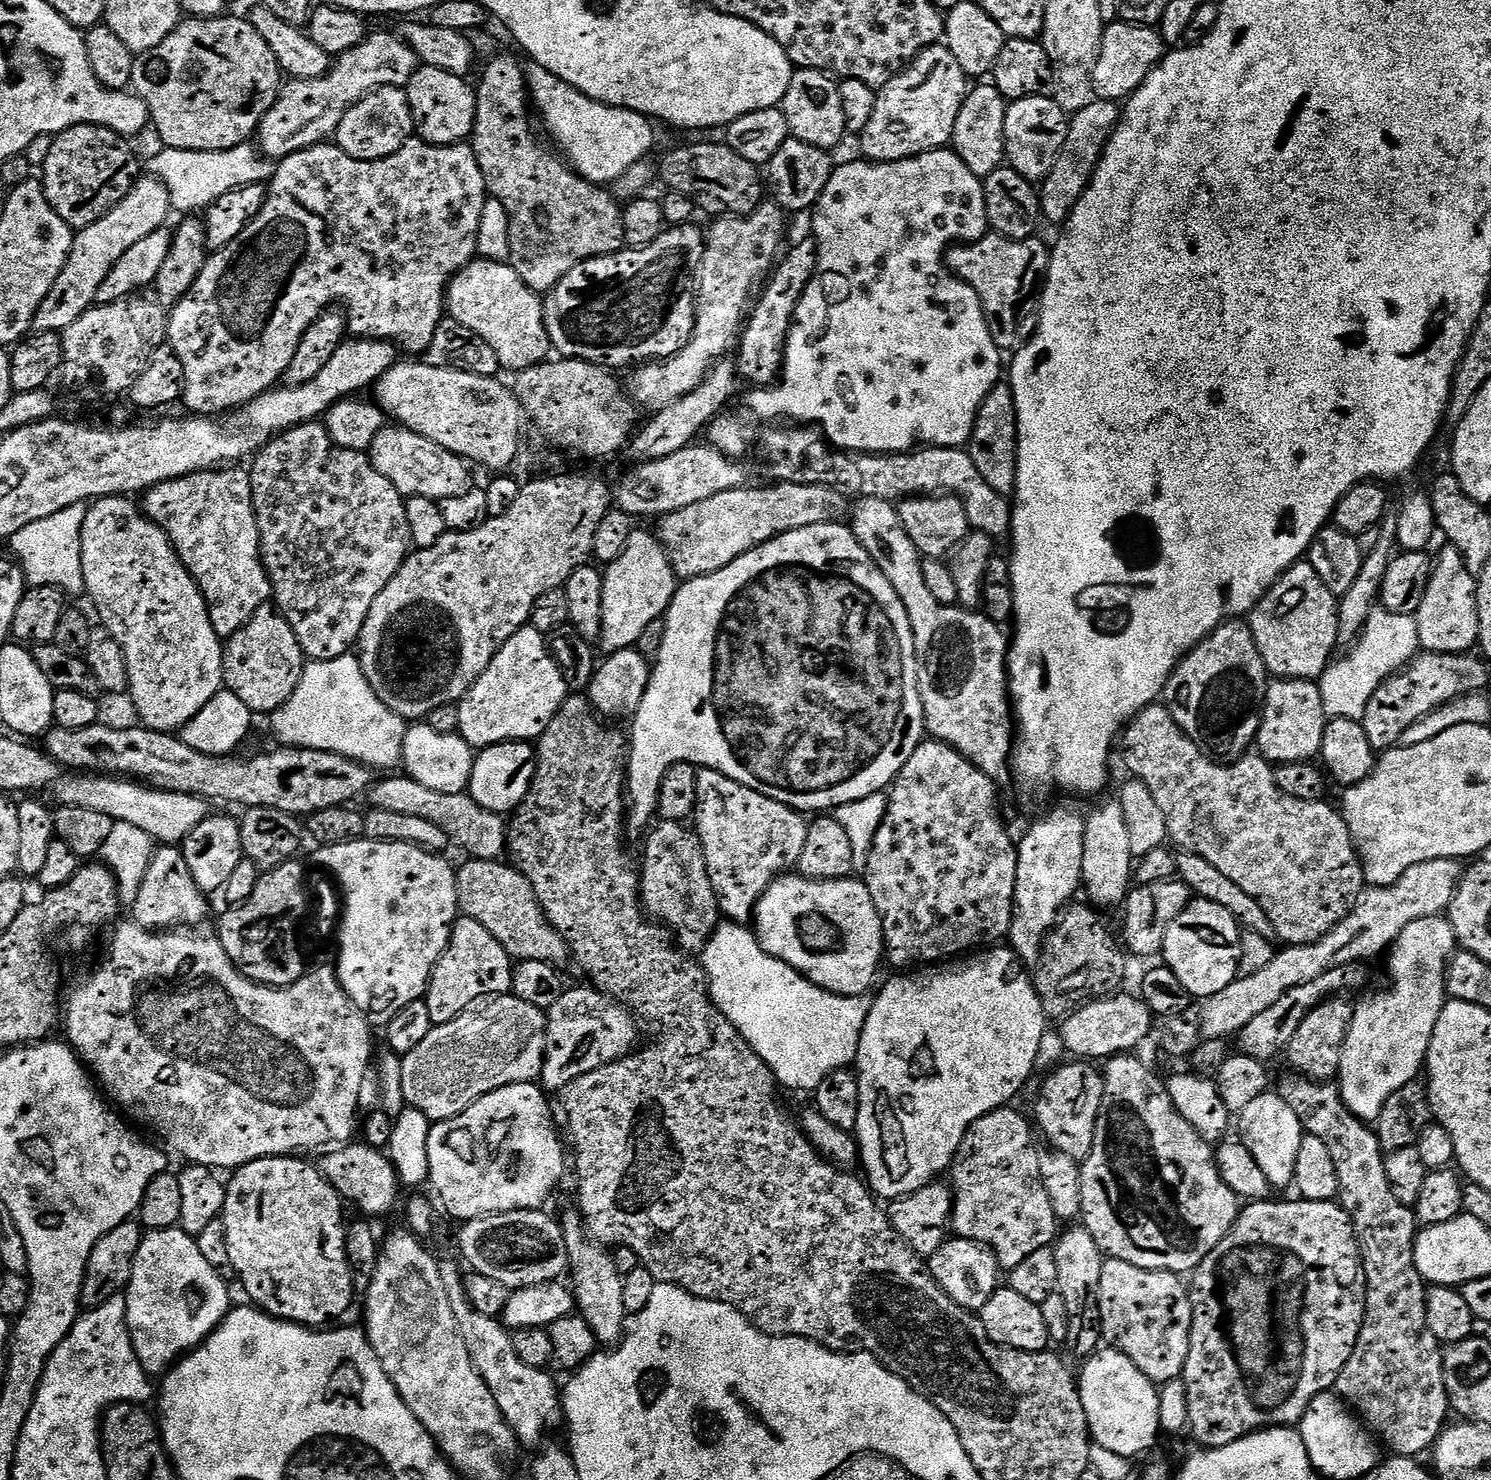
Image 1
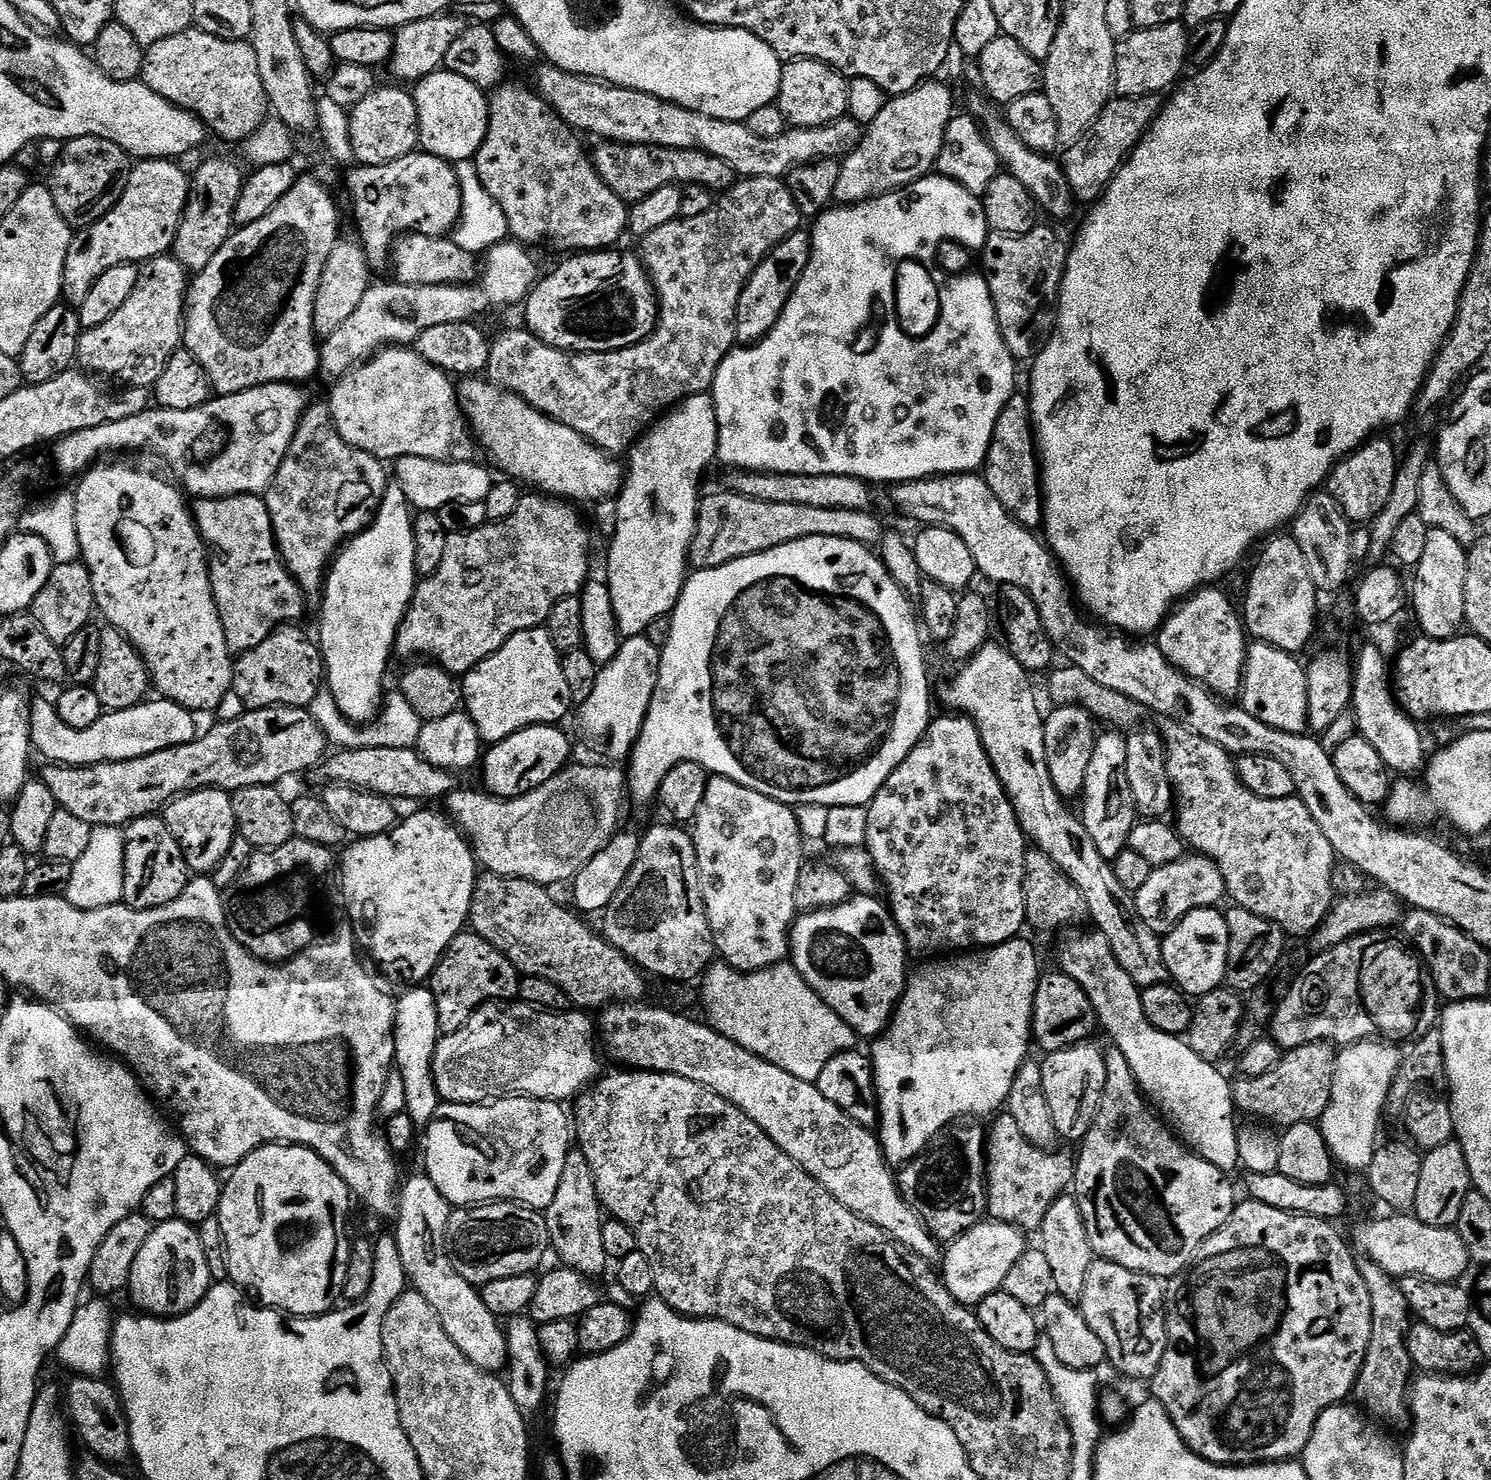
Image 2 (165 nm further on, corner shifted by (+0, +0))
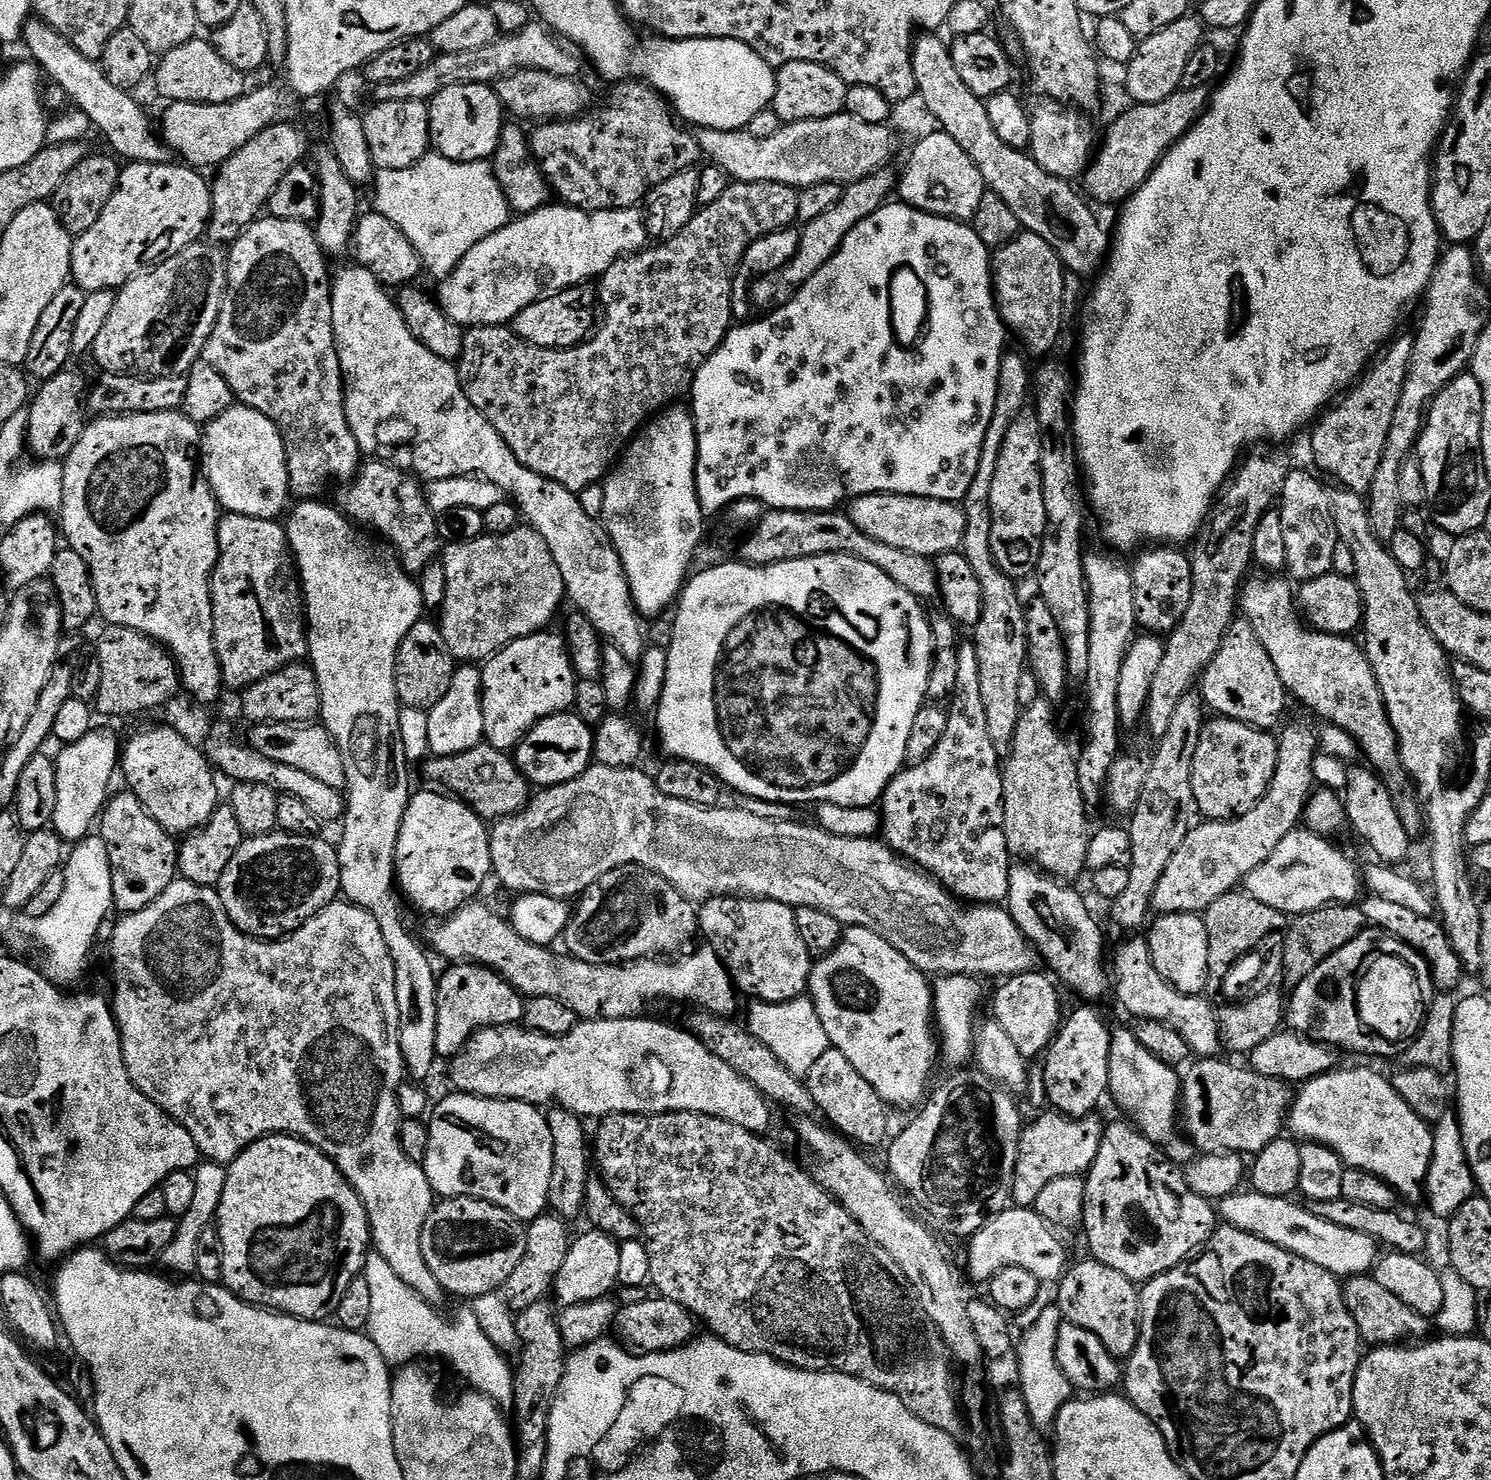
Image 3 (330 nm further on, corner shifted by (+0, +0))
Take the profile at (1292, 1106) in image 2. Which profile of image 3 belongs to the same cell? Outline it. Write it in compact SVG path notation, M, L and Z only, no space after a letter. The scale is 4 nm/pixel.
M1200 1058L1195 1062L1196 1065L1189 1070L1188 1073L1183 1073L1182 1076L1182 1120L1188 1123L1187 1135L1191 1137L1193 1143L1203 1152L1238 1152L1241 1154L1255 1154L1260 1152L1266 1146L1270 1146L1270 1142L1281 1139L1283 1128L1286 1128L1286 1121L1290 1116L1290 1105L1293 1103L1294 1096L1290 1091L1288 1093L1289 1085L1282 1080L1275 1080L1269 1076L1263 1076L1257 1072L1252 1071L1251 1067L1244 1066L1239 1068L1236 1064L1227 1064L1221 1058Z

